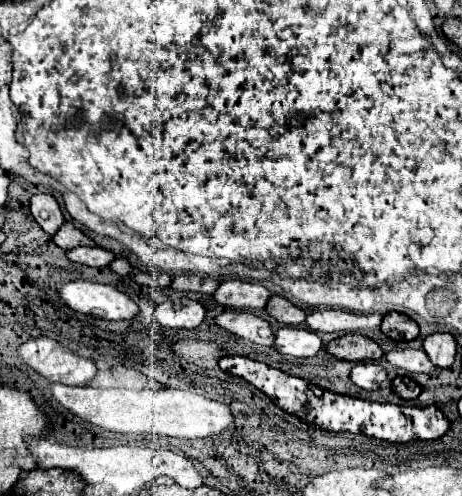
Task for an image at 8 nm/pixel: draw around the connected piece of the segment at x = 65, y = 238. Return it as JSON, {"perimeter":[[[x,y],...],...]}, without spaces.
{"perimeter":[[[64,222],[62,228],[52,236],[52,240],[62,250],[72,250],[72,248],[78,248],[78,246],[94,246],[94,240],[90,236],[86,236],[82,230],[78,230],[70,222]]]}

